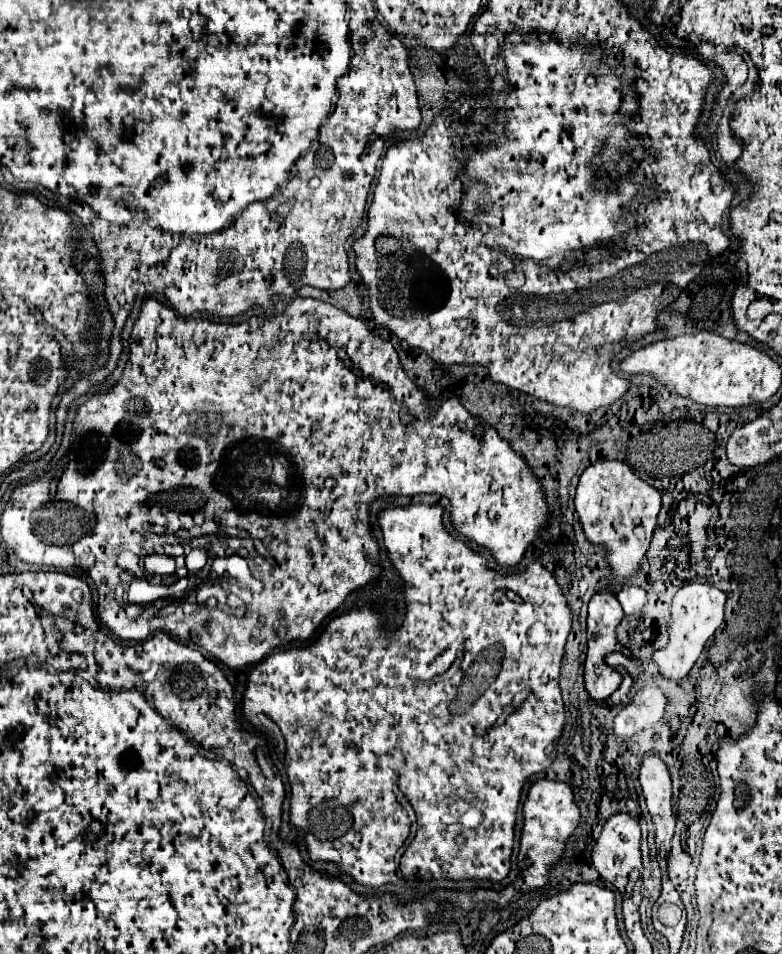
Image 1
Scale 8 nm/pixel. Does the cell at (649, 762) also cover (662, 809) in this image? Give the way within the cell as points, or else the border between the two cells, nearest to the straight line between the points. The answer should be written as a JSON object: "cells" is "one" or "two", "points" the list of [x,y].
{"cells":"one","points":[[659,810]]}

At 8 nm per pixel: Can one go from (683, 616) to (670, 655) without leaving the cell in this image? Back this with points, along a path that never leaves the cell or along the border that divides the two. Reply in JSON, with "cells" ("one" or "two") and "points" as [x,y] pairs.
{"cells":"one","points":[[679,636]]}

